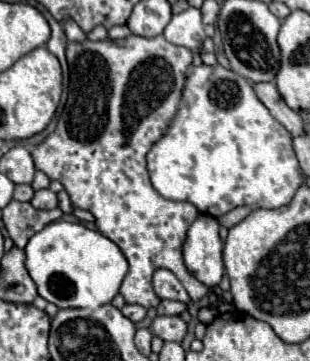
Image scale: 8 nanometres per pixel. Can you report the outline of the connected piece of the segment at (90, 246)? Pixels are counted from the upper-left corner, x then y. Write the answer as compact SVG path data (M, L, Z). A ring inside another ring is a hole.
M54 221L30 237L26 245L26 269L38 287L38 295L60 309L96 309L110 303L128 273L128 261L108 237L82 223Z

